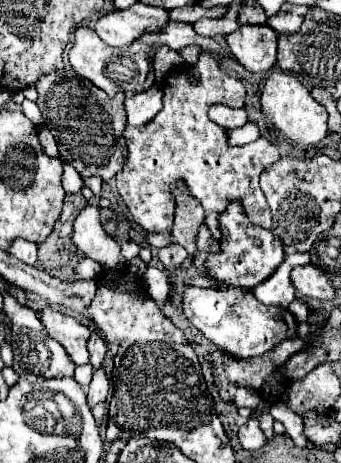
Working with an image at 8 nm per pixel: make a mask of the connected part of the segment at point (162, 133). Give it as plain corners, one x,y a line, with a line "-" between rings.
202,52
194,66
170,72
162,86
164,108
160,114
146,126
126,126
124,130
128,158
124,168
116,174
116,186
132,218
146,232
172,232
176,204
170,186
184,180
190,194
202,202
206,214
222,214
230,202
240,202
252,224
270,230
272,216
258,186
258,178
264,168
280,160
278,148
266,138
244,146
230,146
228,130
208,118
208,108
212,104
226,104
234,109
244,106
246,88
242,82
222,72
218,60

